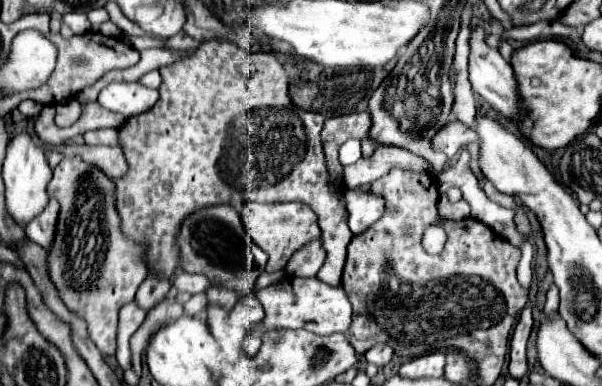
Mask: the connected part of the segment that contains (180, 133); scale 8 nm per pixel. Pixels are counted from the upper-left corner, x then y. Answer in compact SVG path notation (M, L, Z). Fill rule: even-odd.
M203 41L199 45L199 49L195 51L193 57L175 61L171 65L165 65L159 69L163 83L159 87L159 101L145 113L131 117L123 123L123 127L119 129L119 137L121 137L121 149L125 149L125 157L129 161L129 175L125 175L121 181L117 181L117 211L121 213L121 227L125 229L125 233L129 233L129 237L135 237L137 241L149 245L147 247L147 255L145 261L149 265L151 271L159 271L165 277L171 277L177 269L179 269L179 247L177 247L177 235L179 229L183 225L183 221L193 215L197 209L205 209L205 207L213 207L213 205L243 205L247 201L257 201L257 203L285 203L285 201L299 201L305 205L311 205L311 209L317 213L319 221L321 221L321 231L323 231L323 247L327 251L327 259L321 267L321 271L317 273L317 277L333 287L341 287L341 277L343 277L343 267L345 267L345 257L347 257L347 241L353 237L349 227L347 227L347 213L343 203L337 199L337 195L333 193L333 185L329 181L329 173L325 169L325 157L323 157L323 147L321 147L321 137L319 131L323 127L323 115L321 113L311 113L311 111L303 111L299 107L295 107L289 99L289 91L287 91L287 73L281 67L281 63L277 61L277 57L271 51L257 51L257 53L249 53L247 49L229 43L229 41Z

